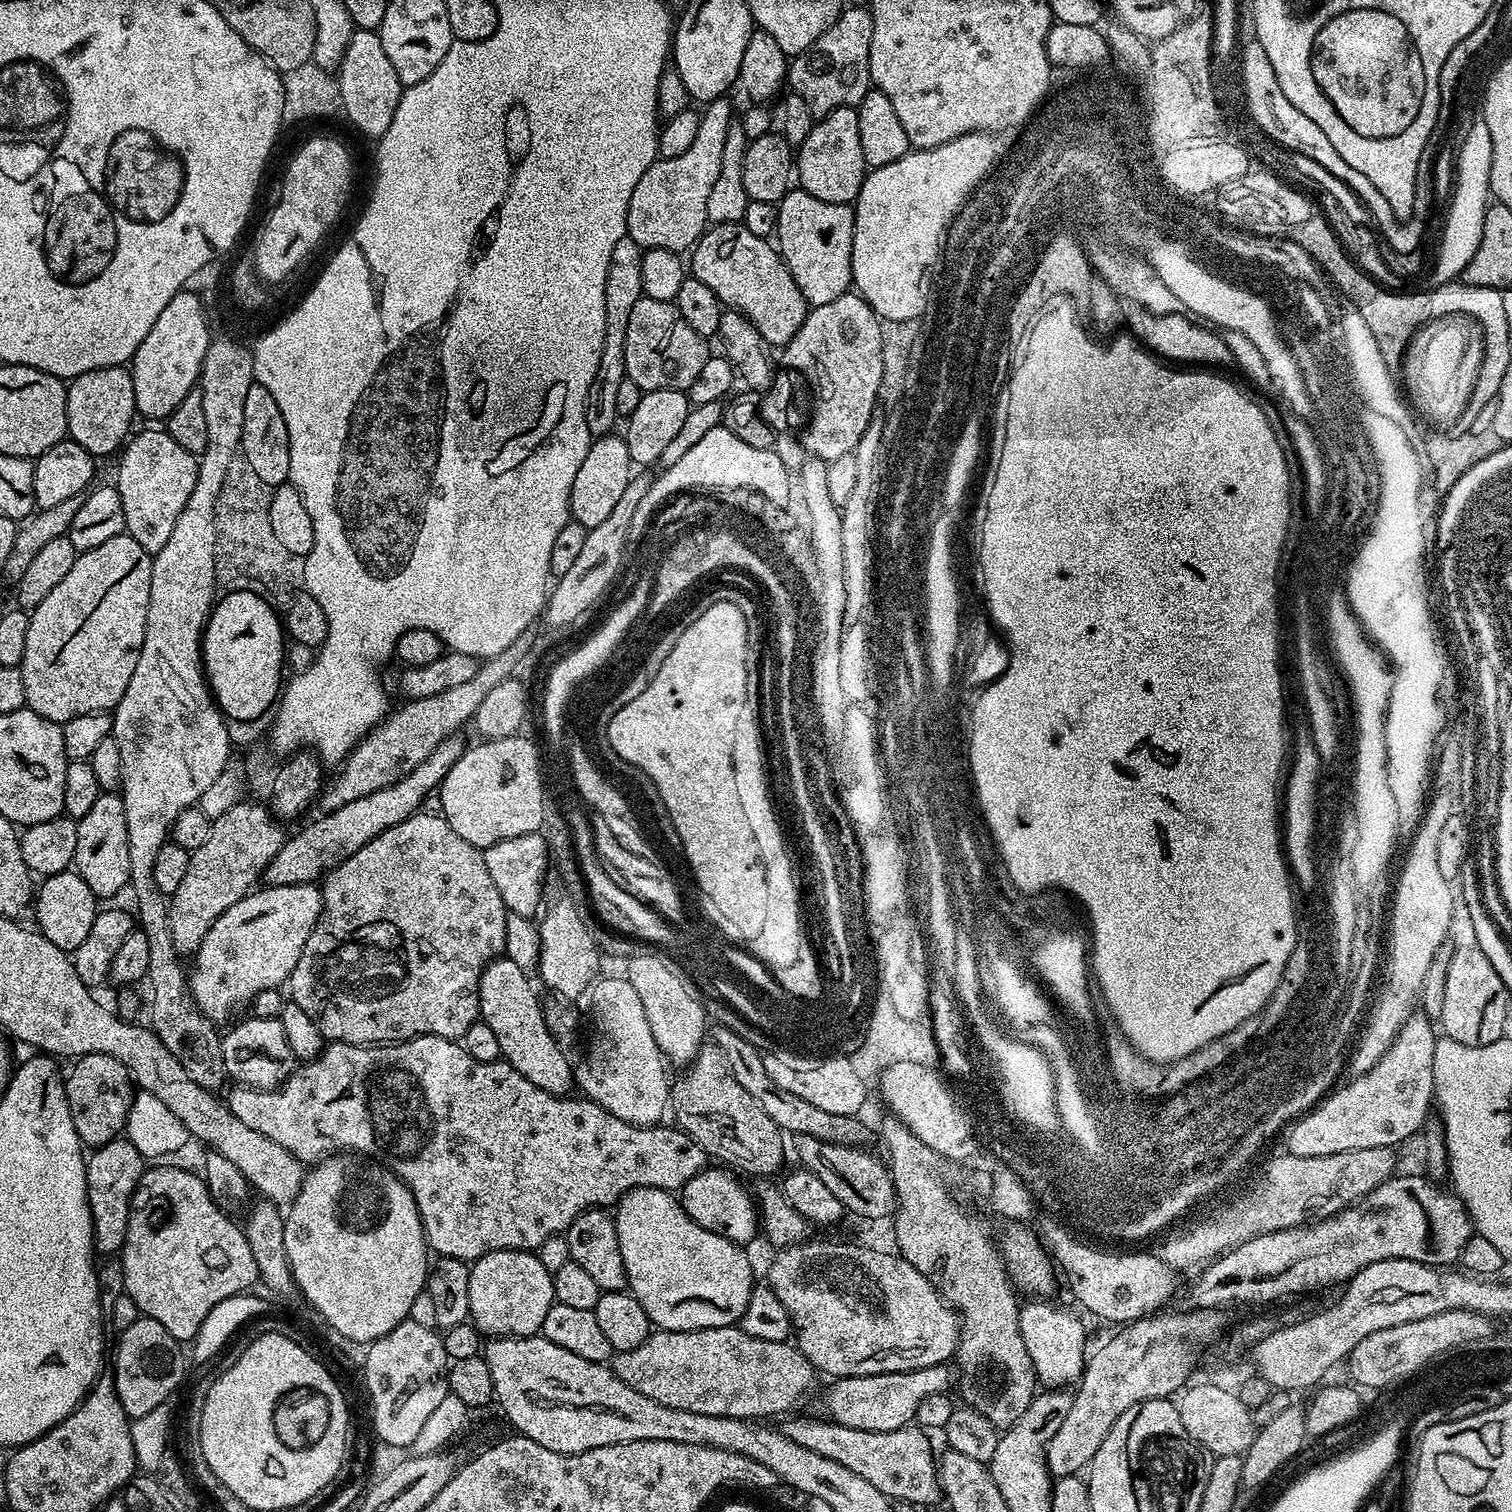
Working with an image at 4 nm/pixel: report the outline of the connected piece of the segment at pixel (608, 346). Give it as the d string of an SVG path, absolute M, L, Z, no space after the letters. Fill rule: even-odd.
M627 235L614 245L610 253L610 270L606 270L606 338L602 346L602 358L596 371L596 377L588 387L588 399L584 401L586 410L586 426L593 438L607 436L618 423L614 397L618 394L618 386L626 379L624 375L624 339L626 338L626 322L630 322L630 310L634 310L634 302L644 296L642 290L642 258L645 249L638 246Z

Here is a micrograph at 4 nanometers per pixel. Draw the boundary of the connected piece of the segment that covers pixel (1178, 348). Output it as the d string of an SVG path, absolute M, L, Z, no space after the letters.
M1125 297L1120 301L1121 314L1127 331L1149 351L1167 361L1179 364L1188 362L1190 366L1216 366L1212 364L1232 364L1232 355L1221 333L1197 322L1185 313L1174 315L1154 315L1152 311L1139 306L1133 299Z

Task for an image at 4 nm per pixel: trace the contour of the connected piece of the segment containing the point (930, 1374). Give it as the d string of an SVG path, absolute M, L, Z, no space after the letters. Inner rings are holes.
M935 1364L919 1368L917 1372L887 1372L886 1374L874 1374L873 1376L845 1376L837 1379L836 1384L824 1396L824 1408L829 1412L835 1423L845 1424L854 1430L898 1430L907 1428L915 1421L918 1406L930 1398L930 1394L942 1394L951 1389L954 1384L954 1372L948 1364Z

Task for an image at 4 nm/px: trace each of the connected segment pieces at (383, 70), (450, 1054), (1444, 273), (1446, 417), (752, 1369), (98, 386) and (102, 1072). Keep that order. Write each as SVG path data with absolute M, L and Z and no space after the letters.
M371 28L353 31L334 79L339 92L339 107L348 115L349 122L364 136L384 136L386 130L390 130L390 121L394 119L394 110L398 110L405 85L400 83L386 50L382 50L379 31Z
M416 1036L412 1040L397 1040L394 1044L375 1046L332 1042L319 1056L301 1063L279 1088L236 1086L233 1089L226 1096L228 1109L239 1120L246 1122L250 1130L258 1130L258 1134L278 1142L278 1146L290 1150L290 1154L294 1154L302 1162L319 1162L337 1150L347 1150L352 1154L361 1152L364 1156L381 1156L385 1160L383 1163L412 1191L429 1249L437 1257L449 1256L465 1262L474 1262L488 1252L498 1250L538 1250L542 1242L546 1242L546 1238L567 1233L570 1225L589 1208L615 1205L632 1188L679 1190L686 1182L690 1182L690 1178L703 1172L710 1160L679 1127L638 1126L622 1122L622 1118L614 1118L610 1110L598 1106L590 1099L575 1100L575 1095L572 1094L555 1096L546 1090L540 1090L538 1086L534 1086L534 1082L522 1078L522 1074L518 1074L518 1070L514 1070L514 1066L510 1066L502 1058L494 1062L478 1062L478 1058L470 1058L470 1054L466 1054L463 1043L441 1036Z
M1483 118L1474 120L1458 145L1460 149L1454 152L1454 187L1447 201L1448 217L1444 220L1440 249L1434 252L1436 265L1432 268L1433 285L1453 283L1463 273L1470 258L1474 258L1474 250L1478 250L1478 241L1482 239L1482 218L1490 203L1490 162L1494 146L1490 146L1490 130L1486 130Z
M1440 314L1429 319L1412 335L1402 361L1402 388L1407 403L1411 407L1413 404L1432 424L1452 424L1462 419L1472 404L1474 382L1483 357L1484 335L1477 320L1459 314Z
M738 1326L685 1332L656 1330L646 1338L646 1342L642 1342L642 1346L615 1353L610 1367L618 1378L622 1378L622 1382L626 1382L626 1386L638 1390L638 1394L646 1394L646 1398L654 1398L654 1402L662 1402L662 1406L690 1410L694 1414L729 1416L757 1422L768 1418L764 1416L783 1417L791 1413L791 1408L811 1390L812 1383L818 1379L816 1369L800 1353L795 1343L754 1338Z
M124 366L90 370L75 376L67 389L66 422L70 439L78 442L93 458L115 453L129 439L133 431L132 419L138 416L131 371Z
M86 1055L73 1064L71 1072L69 1070L65 1077L71 1120L81 1143L88 1148L97 1148L117 1139L123 1131L132 1105L134 1083L125 1064L110 1055Z

